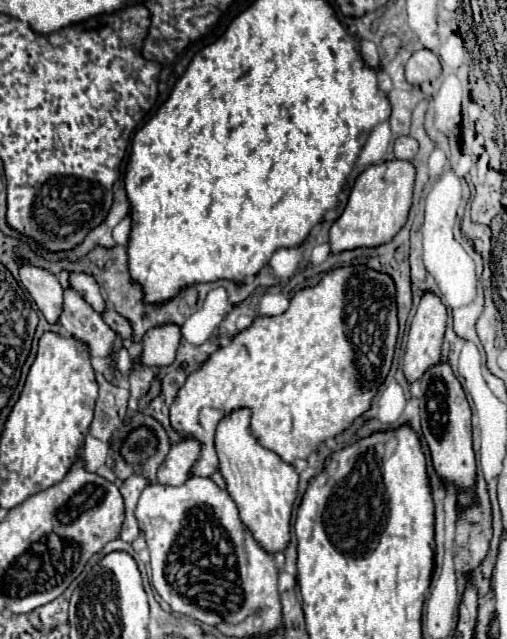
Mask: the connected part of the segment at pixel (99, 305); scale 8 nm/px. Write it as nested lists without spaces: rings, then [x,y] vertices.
[[[71,273],[71,287],[73,287],[97,313],[103,313],[103,309],[107,309],[105,297],[103,297],[97,281],[95,281],[91,275]]]

